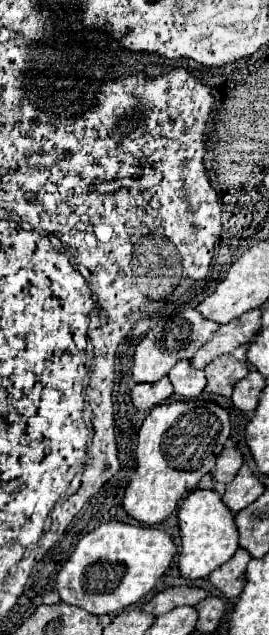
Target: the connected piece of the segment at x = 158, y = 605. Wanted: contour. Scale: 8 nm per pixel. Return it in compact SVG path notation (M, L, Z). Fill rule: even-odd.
M172 586L172 588L166 588L166 590L158 592L150 602L146 602L144 610L154 614L154 616L162 616L176 606L196 606L206 596L208 596L208 592L204 588Z

